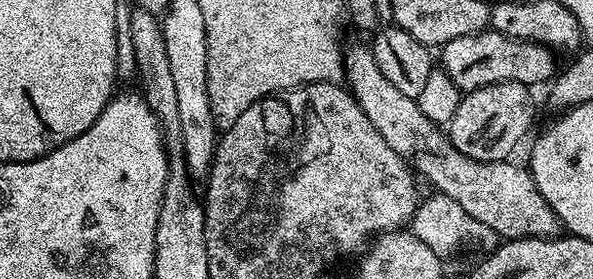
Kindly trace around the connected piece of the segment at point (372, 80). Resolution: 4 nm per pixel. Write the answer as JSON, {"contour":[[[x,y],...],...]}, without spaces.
{"contour":[[[355,44],[350,51],[348,48],[344,52],[343,62],[347,90],[355,97],[359,109],[367,113],[367,121],[379,129],[383,141],[387,141],[401,159],[411,160],[412,170],[421,173],[420,178],[425,178],[434,192],[451,197],[465,213],[489,226],[505,241],[543,239],[562,234],[561,220],[551,205],[547,205],[543,193],[539,193],[528,166],[521,164],[520,167],[514,161],[480,163],[459,153],[448,134],[438,124],[423,117],[423,109],[419,109],[417,100],[407,97],[407,93],[399,93],[399,89],[383,77],[383,69],[379,69],[375,61],[372,46]]]}

